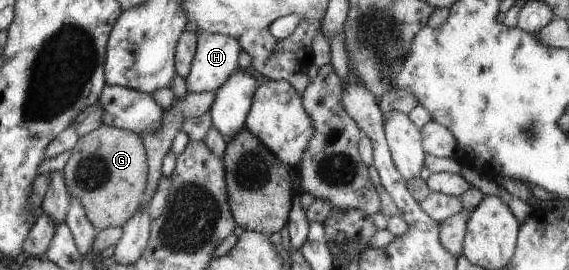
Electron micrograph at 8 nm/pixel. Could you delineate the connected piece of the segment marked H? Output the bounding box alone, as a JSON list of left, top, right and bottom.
[184,31,240,92]

